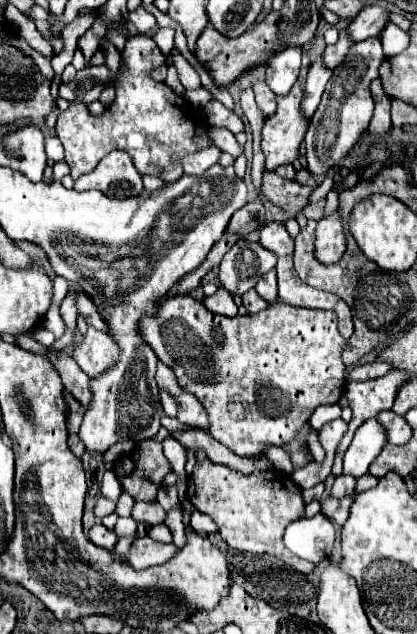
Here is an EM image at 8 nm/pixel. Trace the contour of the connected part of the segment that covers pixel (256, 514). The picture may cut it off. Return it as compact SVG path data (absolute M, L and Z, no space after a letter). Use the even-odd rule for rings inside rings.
M198 452L196 458L198 464L188 478L188 498L196 510L208 514L218 524L218 532L230 548L240 552L272 554L302 574L310 574L314 570L310 562L290 554L282 544L284 528L304 514L302 490L294 484L290 474L272 468L244 476L236 470L210 462L204 452Z

